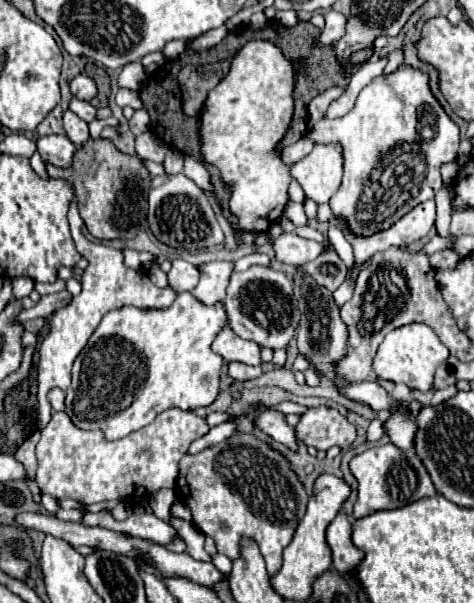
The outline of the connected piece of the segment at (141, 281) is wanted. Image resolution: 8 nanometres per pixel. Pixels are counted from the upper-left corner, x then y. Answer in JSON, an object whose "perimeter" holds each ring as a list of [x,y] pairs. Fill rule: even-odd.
{"perimeter":[[[72,199],[68,209],[68,221],[72,229],[72,239],[76,243],[76,249],[82,257],[88,259],[88,267],[82,275],[82,293],[72,299],[70,305],[58,309],[50,319],[50,333],[40,343],[40,359],[38,359],[38,407],[40,407],[40,429],[46,427],[48,419],[52,417],[52,407],[48,401],[48,391],[58,387],[62,391],[68,389],[70,383],[70,369],[82,347],[88,343],[90,335],[96,331],[102,317],[112,311],[120,309],[124,305],[134,305],[142,309],[166,309],[176,299],[176,293],[170,287],[156,287],[144,271],[128,269],[122,263],[122,251],[112,247],[100,247],[98,243],[90,243],[82,235],[82,225],[78,223],[78,207],[76,199]]]}

